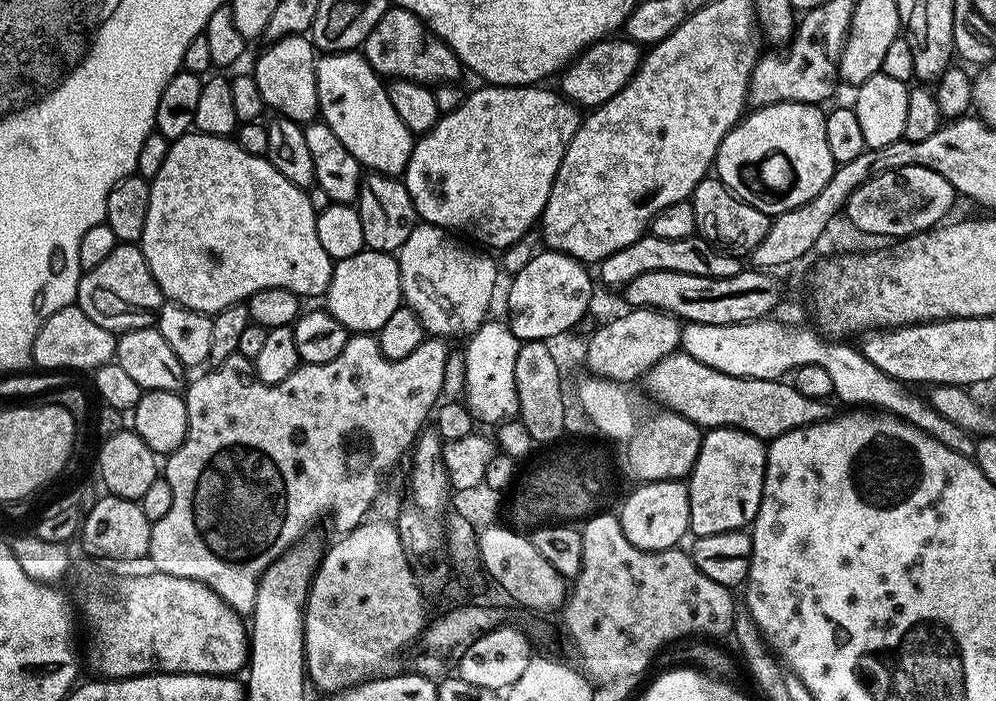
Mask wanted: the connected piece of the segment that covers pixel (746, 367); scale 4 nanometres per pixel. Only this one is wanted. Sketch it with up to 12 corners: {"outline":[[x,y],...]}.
{"outline":[[772,318],[687,323],[680,348],[735,377],[829,372],[846,406],[900,417],[956,453],[975,437],[861,349]]}

